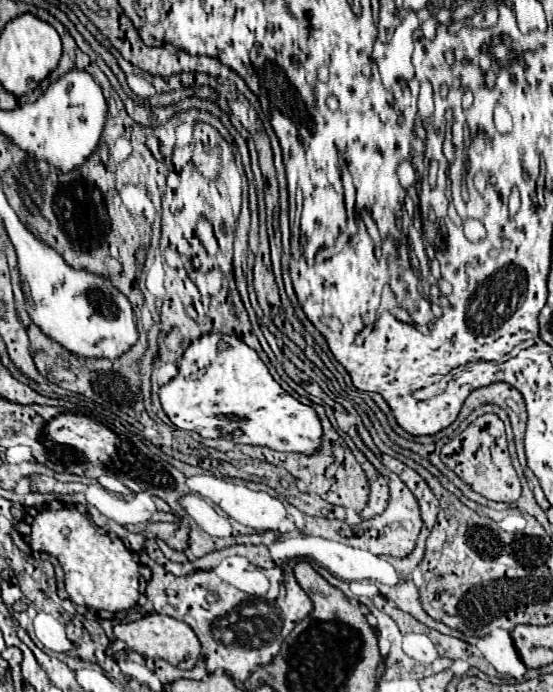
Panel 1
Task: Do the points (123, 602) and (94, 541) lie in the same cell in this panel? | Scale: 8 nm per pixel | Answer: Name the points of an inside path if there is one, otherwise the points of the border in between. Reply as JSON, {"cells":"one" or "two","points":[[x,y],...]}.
{"cells":"one","points":[[99,573]]}

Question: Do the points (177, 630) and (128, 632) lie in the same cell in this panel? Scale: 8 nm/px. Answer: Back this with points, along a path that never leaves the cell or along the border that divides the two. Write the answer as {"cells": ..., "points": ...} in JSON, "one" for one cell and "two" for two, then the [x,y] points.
{"cells":"one","points":[[150,640],[129,630]]}

